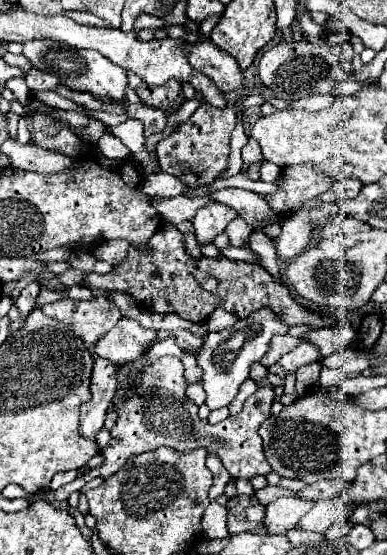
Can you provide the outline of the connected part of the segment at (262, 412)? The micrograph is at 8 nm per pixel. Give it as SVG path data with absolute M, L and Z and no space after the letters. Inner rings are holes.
M166 355L152 363L140 377L140 385L136 387L136 393L122 401L116 407L118 421L110 429L110 443L102 449L104 453L104 463L96 469L90 469L76 481L60 487L54 491L56 501L66 501L72 491L80 491L90 479L94 477L110 477L114 475L128 457L144 453L144 451L154 451L158 447L170 447L176 451L188 451L196 447L204 447L208 455L216 455L222 465L228 469L232 477L244 477L250 479L254 475L268 475L272 469L264 457L262 451L262 439L258 435L258 427L262 421L270 417L270 405L274 401L274 389L270 385L260 385L254 395L250 395L238 415L232 415L224 419L222 423L210 425L208 419L198 417L198 405L194 405L186 397L186 379L184 379L184 365L178 357Z

